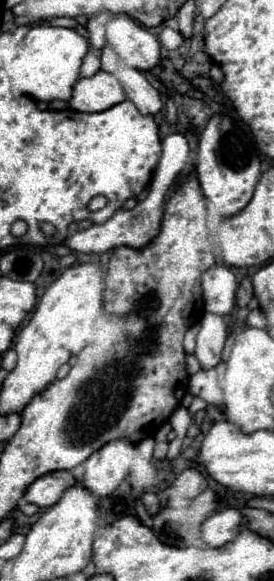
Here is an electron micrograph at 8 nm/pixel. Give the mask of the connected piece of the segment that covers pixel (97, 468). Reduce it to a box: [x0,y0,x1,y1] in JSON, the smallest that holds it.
[81,439,137,497]

